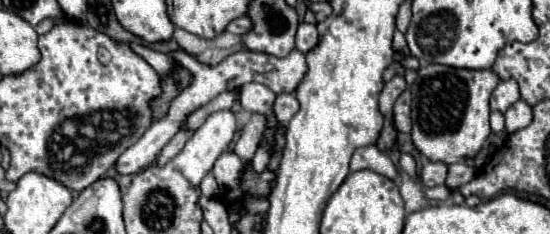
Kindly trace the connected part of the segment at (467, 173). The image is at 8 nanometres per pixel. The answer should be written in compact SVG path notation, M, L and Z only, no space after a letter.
M452 164L448 166L448 178L446 178L446 186L450 190L458 190L460 186L464 186L466 182L470 182L476 176L476 170L472 166L466 164Z

